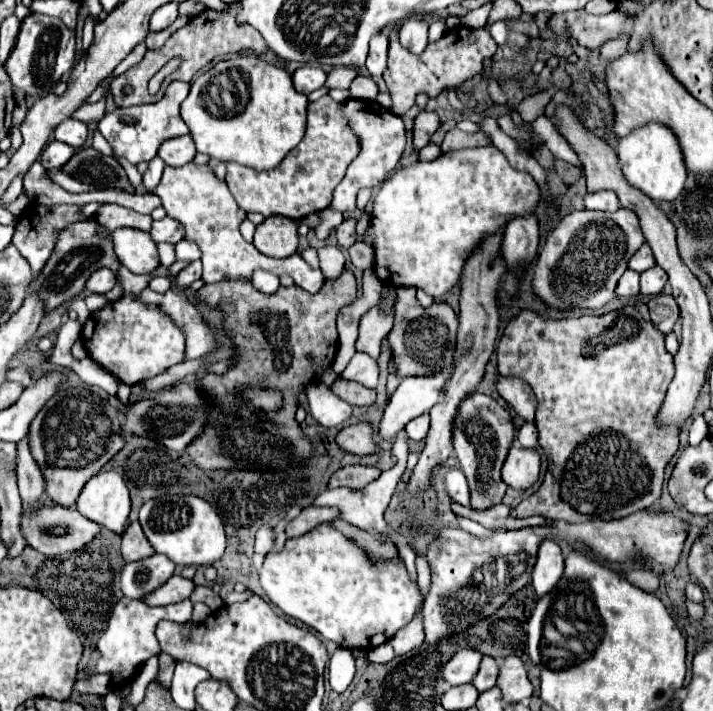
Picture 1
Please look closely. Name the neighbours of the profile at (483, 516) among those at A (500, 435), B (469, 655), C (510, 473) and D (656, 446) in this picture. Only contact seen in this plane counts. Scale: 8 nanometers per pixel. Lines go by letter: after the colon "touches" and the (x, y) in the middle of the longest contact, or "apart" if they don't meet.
A: touches (487, 507)
B: apart
C: apart
D: touches (527, 516)

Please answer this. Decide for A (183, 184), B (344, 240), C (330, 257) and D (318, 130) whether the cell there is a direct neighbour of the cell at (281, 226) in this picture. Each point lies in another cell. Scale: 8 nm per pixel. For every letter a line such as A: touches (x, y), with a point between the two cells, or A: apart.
A: touches (271, 256)
B: apart
C: apart
D: touches (283, 216)

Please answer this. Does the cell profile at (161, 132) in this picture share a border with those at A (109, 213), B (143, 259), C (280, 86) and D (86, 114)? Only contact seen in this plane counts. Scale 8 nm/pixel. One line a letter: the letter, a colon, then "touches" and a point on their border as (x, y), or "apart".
A: apart
B: apart
C: touches (180, 112)
D: touches (100, 118)

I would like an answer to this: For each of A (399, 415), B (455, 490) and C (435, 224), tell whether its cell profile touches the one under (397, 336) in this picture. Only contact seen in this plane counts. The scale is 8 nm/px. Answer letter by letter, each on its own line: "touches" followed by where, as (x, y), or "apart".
A: touches (425, 375)
B: apart
C: touches (408, 285)

